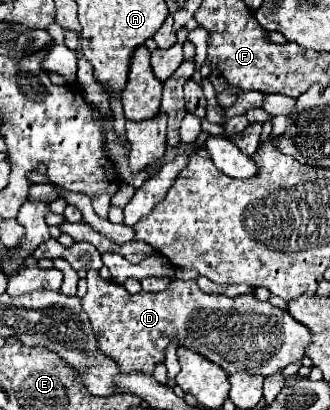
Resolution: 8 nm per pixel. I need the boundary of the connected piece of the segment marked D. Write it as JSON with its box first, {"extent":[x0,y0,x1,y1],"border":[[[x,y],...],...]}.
{"extent":[82,269,312,377],"border":[[[92,269],[88,271],[86,281],[88,281],[88,291],[82,297],[82,307],[90,317],[100,349],[104,349],[108,357],[114,357],[114,361],[120,363],[120,369],[124,371],[152,373],[154,365],[164,361],[166,345],[170,343],[172,337],[176,337],[188,349],[194,349],[196,353],[210,359],[212,363],[220,365],[228,375],[246,371],[246,373],[260,373],[268,377],[290,363],[298,363],[304,357],[306,347],[312,343],[312,333],[306,329],[306,325],[298,323],[288,311],[276,309],[270,303],[262,303],[252,295],[240,295],[240,297],[208,295],[200,291],[196,281],[180,281],[180,279],[174,279],[170,287],[160,293],[140,291],[136,295],[130,295],[122,285],[100,279],[100,275]]]}

